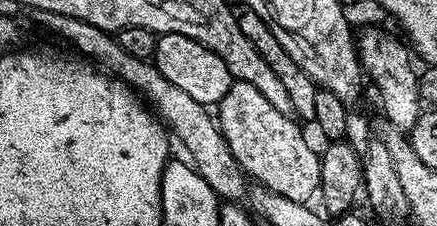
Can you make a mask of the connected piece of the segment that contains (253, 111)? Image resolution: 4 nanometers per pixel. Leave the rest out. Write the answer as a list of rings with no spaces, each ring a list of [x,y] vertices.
[[[234,80],[232,86],[223,94],[223,98],[215,105],[215,119],[221,129],[223,138],[231,150],[231,154],[239,162],[242,172],[250,181],[256,182],[260,187],[274,192],[283,198],[289,198],[291,202],[300,204],[312,201],[315,193],[320,189],[320,164],[321,157],[318,149],[313,149],[305,141],[305,136],[294,123],[293,116],[284,116],[255,90],[249,82]]]

